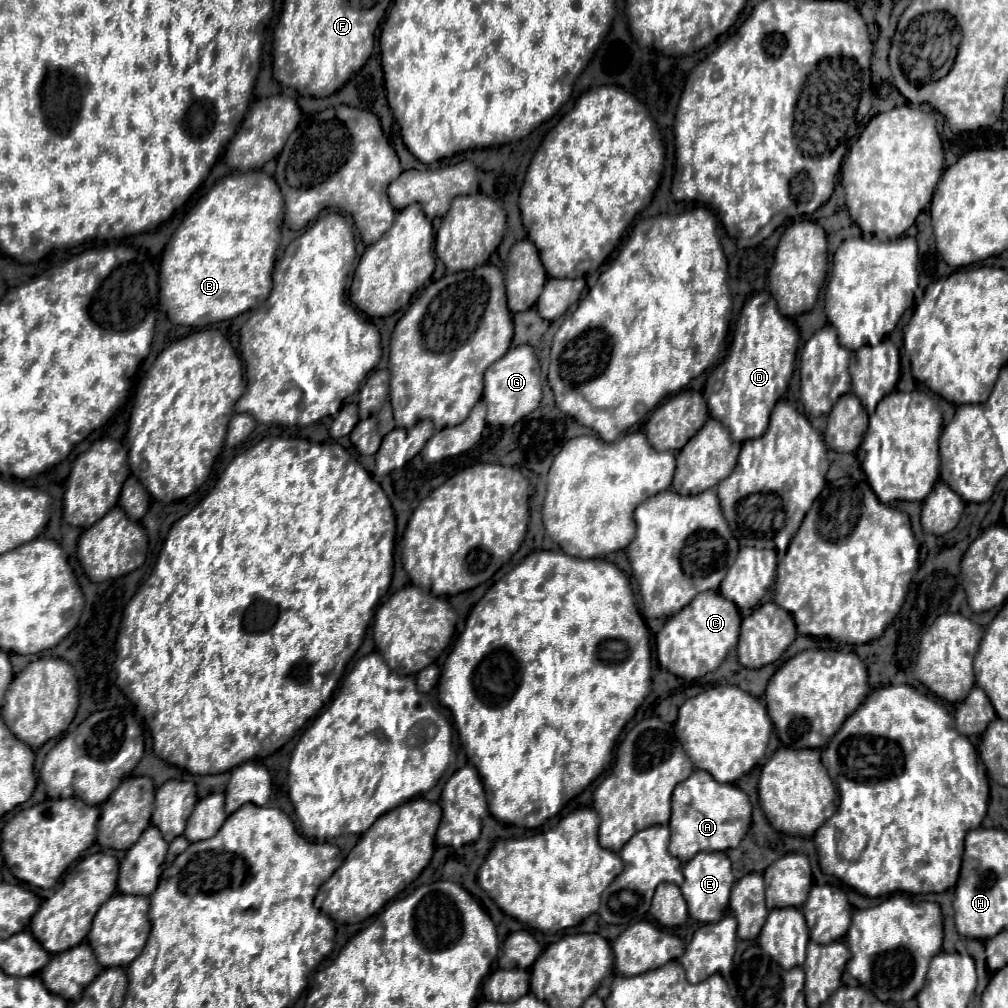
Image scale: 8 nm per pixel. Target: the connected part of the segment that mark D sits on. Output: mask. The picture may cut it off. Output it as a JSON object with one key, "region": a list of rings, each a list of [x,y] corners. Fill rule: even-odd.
{"region":[[[760,291],[746,299],[736,321],[728,355],[714,368],[704,387],[710,415],[724,423],[734,441],[742,443],[746,439],[756,439],[766,431],[770,411],[784,395],[792,377],[796,349],[798,327],[790,317],[778,311],[772,295]]]}

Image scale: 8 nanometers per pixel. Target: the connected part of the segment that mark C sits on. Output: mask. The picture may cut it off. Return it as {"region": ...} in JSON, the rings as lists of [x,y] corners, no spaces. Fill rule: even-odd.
{"region":[[[704,591],[696,595],[688,607],[672,615],[662,627],[662,631],[656,635],[658,661],[672,675],[686,679],[702,677],[718,669],[728,651],[736,647],[738,629],[740,629],[738,607],[716,591]]]}

